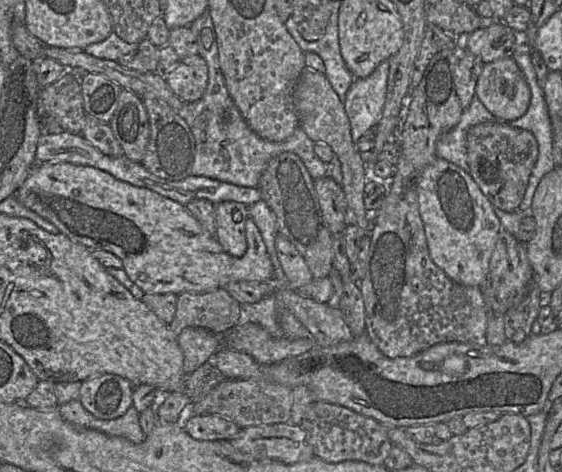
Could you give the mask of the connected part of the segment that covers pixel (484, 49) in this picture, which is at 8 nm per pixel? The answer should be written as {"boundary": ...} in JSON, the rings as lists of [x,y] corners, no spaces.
{"boundary":[[[483,18],[483,19],[489,19],[489,20],[484,20],[483,26],[480,27],[479,29],[475,30],[469,35],[468,43],[467,43],[467,49],[465,51],[471,52],[472,54],[478,56],[484,64],[487,64],[489,62],[502,59],[502,58],[507,58],[507,57],[512,57],[516,50],[516,38],[514,36],[514,30],[512,30],[505,22],[497,21],[494,20],[493,18]]]}

